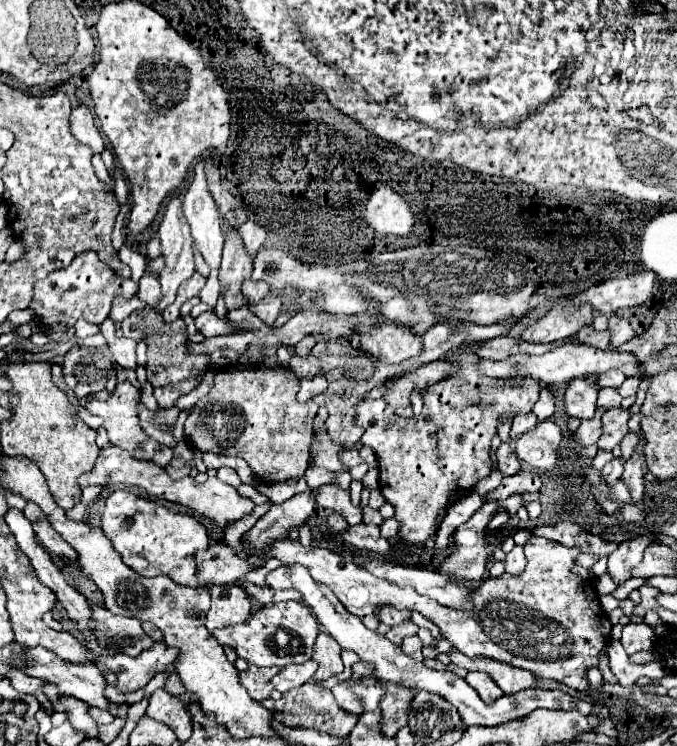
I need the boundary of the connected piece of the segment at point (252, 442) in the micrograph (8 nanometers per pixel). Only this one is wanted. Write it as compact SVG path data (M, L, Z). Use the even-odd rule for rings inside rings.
M279 364L221 368L215 372L209 394L191 408L185 420L185 438L201 452L241 456L254 474L267 482L300 478L309 467L317 404L313 400L299 404L299 388L299 380Z

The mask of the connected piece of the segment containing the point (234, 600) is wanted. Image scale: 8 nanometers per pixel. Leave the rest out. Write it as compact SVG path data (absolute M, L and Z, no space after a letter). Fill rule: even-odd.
M223 584L223 586L209 586L211 592L211 608L205 620L205 628L213 632L215 628L247 622L251 614L251 602L243 588L235 584Z

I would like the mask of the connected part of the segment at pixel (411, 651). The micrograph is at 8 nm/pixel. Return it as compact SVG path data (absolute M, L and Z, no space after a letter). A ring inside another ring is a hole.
M407 636L405 642L403 642L403 650L405 654L409 654L413 660L423 660L423 654L421 654L421 648L423 648L423 642L419 636Z

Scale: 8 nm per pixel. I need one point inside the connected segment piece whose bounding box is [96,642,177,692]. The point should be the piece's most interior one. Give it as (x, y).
(132, 673)

